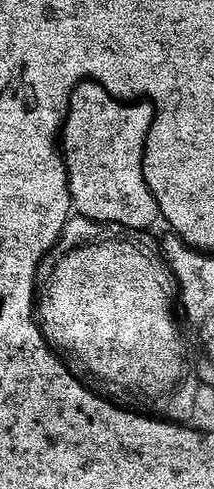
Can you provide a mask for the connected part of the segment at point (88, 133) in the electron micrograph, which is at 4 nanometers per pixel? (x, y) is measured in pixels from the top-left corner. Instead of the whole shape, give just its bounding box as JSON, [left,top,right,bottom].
[61,80,168,238]

